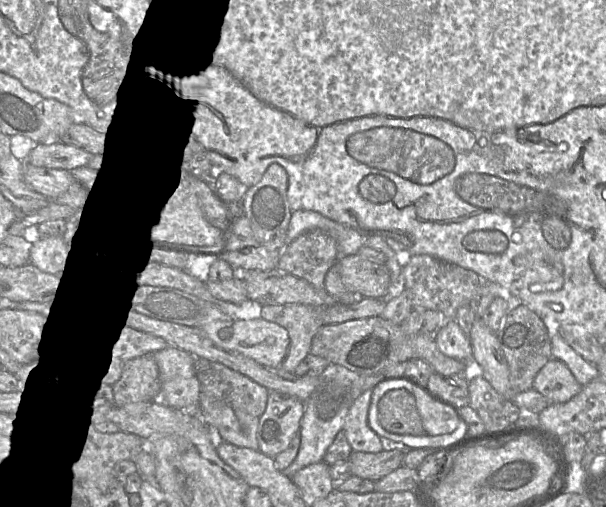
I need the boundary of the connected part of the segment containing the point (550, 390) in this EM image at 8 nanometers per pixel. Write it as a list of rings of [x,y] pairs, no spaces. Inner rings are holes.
[[[551,358],[536,375],[533,388],[550,403],[565,403],[583,388],[570,369],[562,361]]]

